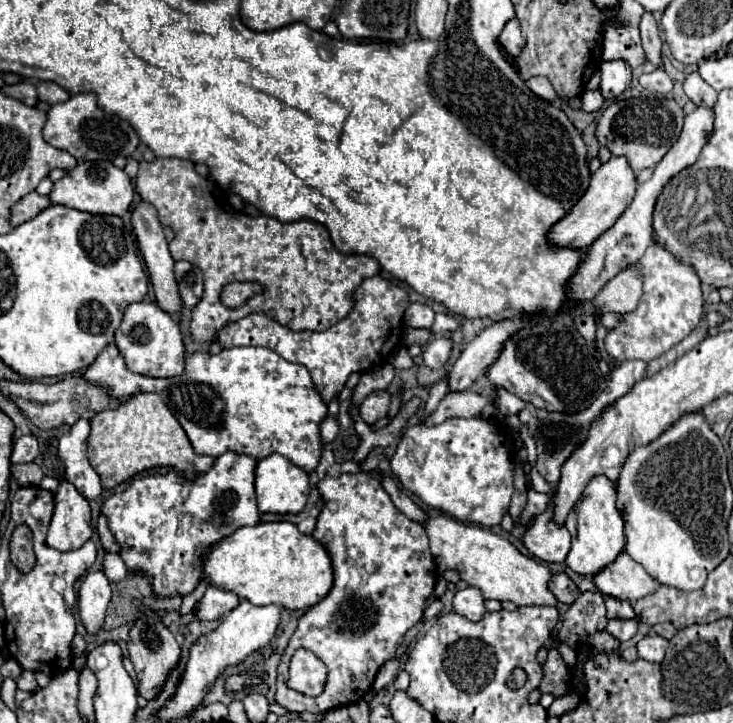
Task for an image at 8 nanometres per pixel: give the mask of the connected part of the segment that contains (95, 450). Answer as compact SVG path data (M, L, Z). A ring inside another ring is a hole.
M136 393L114 409L100 411L90 419L88 459L106 489L130 479L132 475L152 467L176 467L190 473L204 473L214 459L194 453L184 429L156 393Z

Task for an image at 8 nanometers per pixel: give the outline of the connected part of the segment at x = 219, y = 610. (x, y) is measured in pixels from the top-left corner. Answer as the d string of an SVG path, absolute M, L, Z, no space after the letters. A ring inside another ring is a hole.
M212 585L212 587L206 589L200 603L202 605L200 605L200 611L196 613L196 617L200 621L214 621L220 615L230 613L240 603L240 599L238 599L238 595L234 591L226 591L222 587Z

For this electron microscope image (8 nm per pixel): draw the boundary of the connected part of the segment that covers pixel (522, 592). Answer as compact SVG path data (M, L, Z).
M442 513L426 517L422 527L430 539L430 551L434 555L438 573L444 573L448 569L458 571L462 581L482 591L484 599L512 601L518 607L558 603L556 597L548 591L548 581L552 577L550 569L534 559L524 557L508 539L494 535L490 529L468 525Z

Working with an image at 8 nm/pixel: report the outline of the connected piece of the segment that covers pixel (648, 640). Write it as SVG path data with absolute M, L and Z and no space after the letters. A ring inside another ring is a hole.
M646 635L640 643L638 643L638 657L646 659L646 661L654 661L660 663L664 659L664 651L668 647L668 639L660 637L660 635Z

